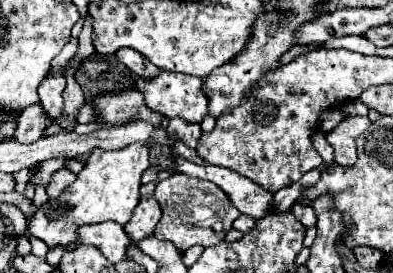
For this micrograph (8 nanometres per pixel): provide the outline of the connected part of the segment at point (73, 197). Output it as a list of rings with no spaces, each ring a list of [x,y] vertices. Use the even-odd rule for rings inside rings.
[[[149,143],[129,145],[127,149],[93,149],[85,161],[77,181],[69,185],[59,199],[49,199],[39,207],[39,211],[29,221],[31,235],[45,241],[49,247],[55,245],[73,245],[77,243],[77,227],[93,225],[103,221],[115,221],[125,225],[131,219],[135,205],[139,203],[141,175],[149,167]]]

